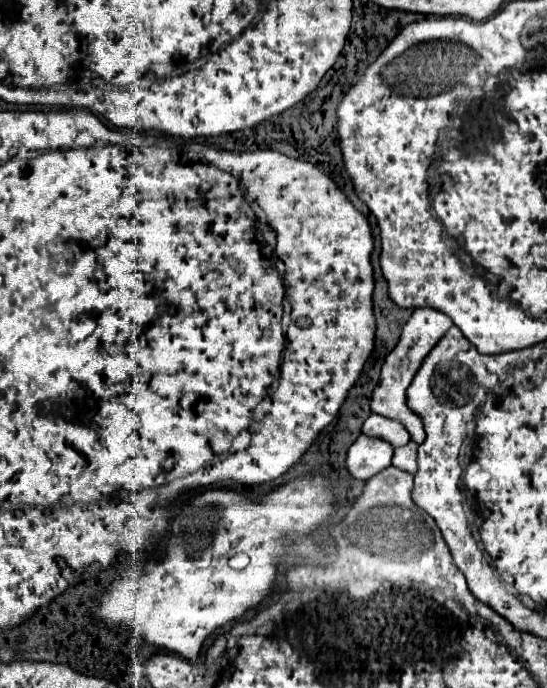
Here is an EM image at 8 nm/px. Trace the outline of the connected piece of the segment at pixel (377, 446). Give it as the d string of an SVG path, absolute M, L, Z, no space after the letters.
M360 435L348 449L346 457L348 473L358 481L366 481L380 473L382 469L390 467L392 453L394 449L392 445L386 445L386 441Z

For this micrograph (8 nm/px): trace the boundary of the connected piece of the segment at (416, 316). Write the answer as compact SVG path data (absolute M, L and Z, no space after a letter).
M424 307L424 309L416 309L412 313L412 317L408 319L408 323L402 329L400 341L398 345L390 351L390 355L386 357L384 365L382 365L382 377L380 377L380 385L374 389L372 393L372 403L370 409L372 413L378 413L382 417L394 419L398 423L402 423L406 427L406 431L410 433L410 441L414 443L422 443L424 441L424 429L422 429L422 421L418 415L410 413L408 405L406 405L406 389L412 383L416 371L420 369L422 359L432 351L432 347L446 335L446 331L452 327L454 323L450 321L450 317L446 317L442 311Z

